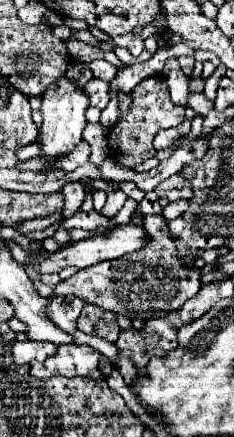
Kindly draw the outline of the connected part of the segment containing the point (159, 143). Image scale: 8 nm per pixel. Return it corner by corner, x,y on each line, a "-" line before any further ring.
186,120
182,126
176,126
176,128
170,128
170,130
160,130
154,138
154,148
156,150
164,150
164,148
170,148
176,140
184,138
186,134
190,132
190,122

